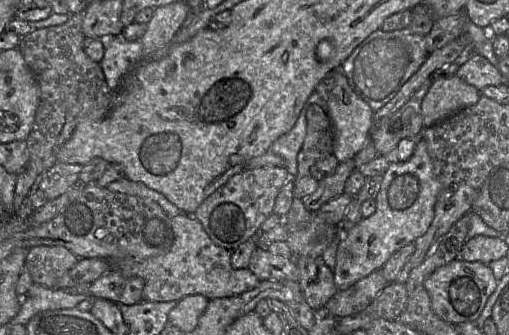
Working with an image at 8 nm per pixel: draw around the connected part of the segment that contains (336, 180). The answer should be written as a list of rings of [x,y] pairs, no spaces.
[[[353,159],[339,162],[335,171],[319,180],[316,190],[302,200],[305,209],[315,212],[325,203],[344,193],[346,180],[354,169]]]

